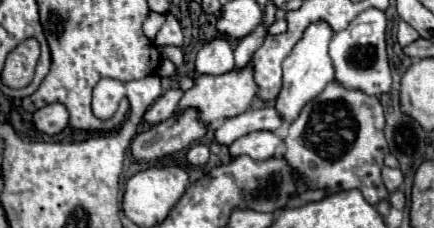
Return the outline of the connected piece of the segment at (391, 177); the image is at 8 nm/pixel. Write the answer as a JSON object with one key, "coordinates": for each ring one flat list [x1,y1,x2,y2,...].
{"coordinates":[[383,168,383,184,387,186,389,192,399,190,399,186,403,184,403,174,399,168]]}

